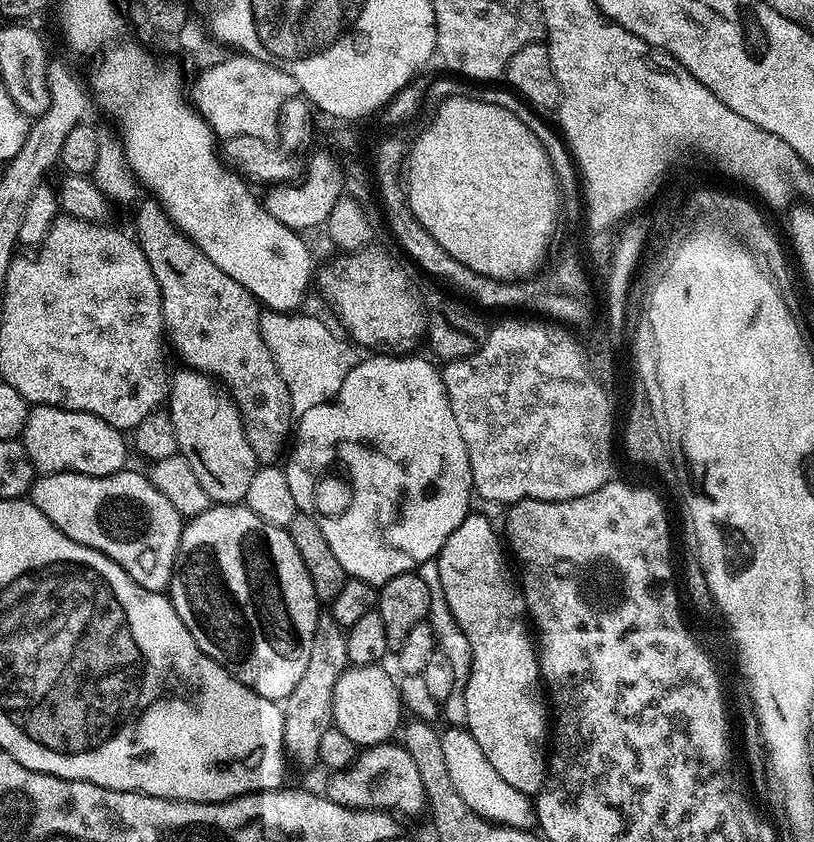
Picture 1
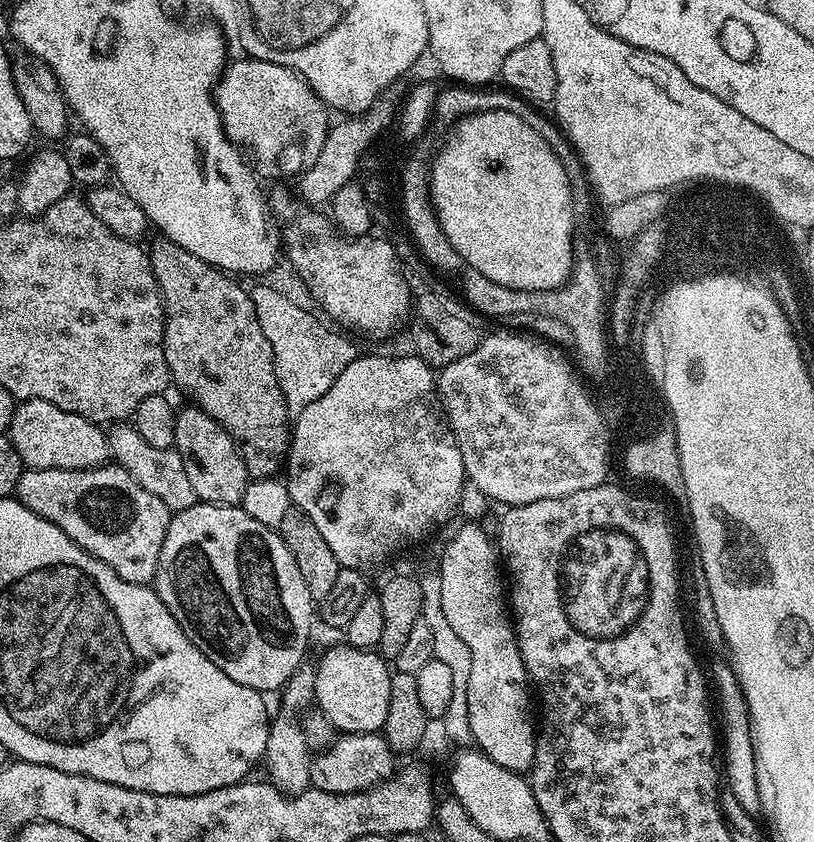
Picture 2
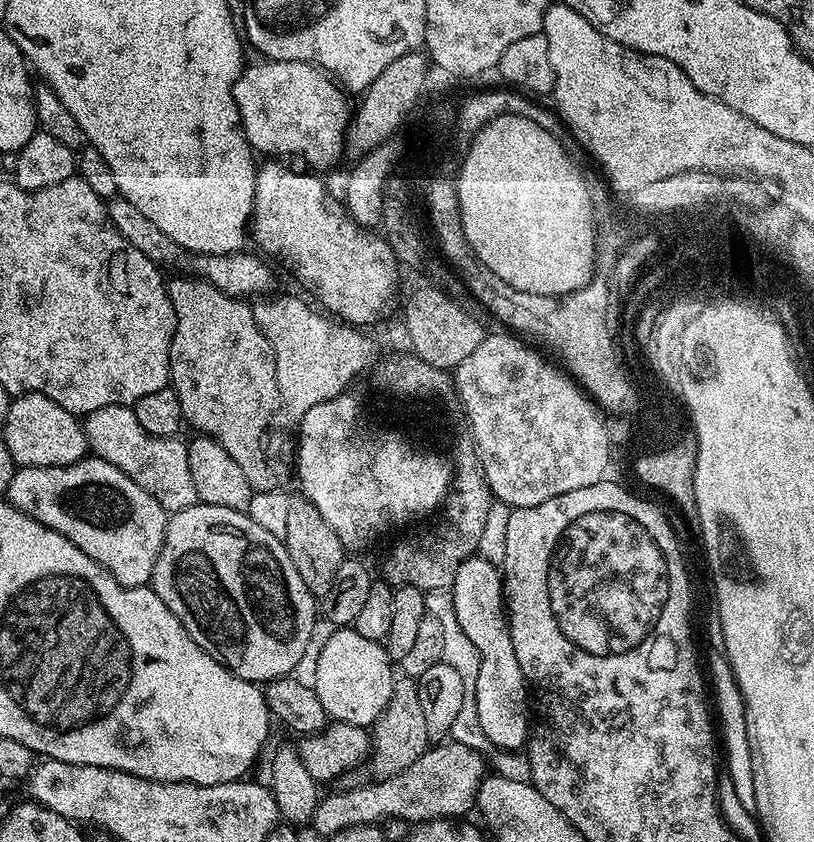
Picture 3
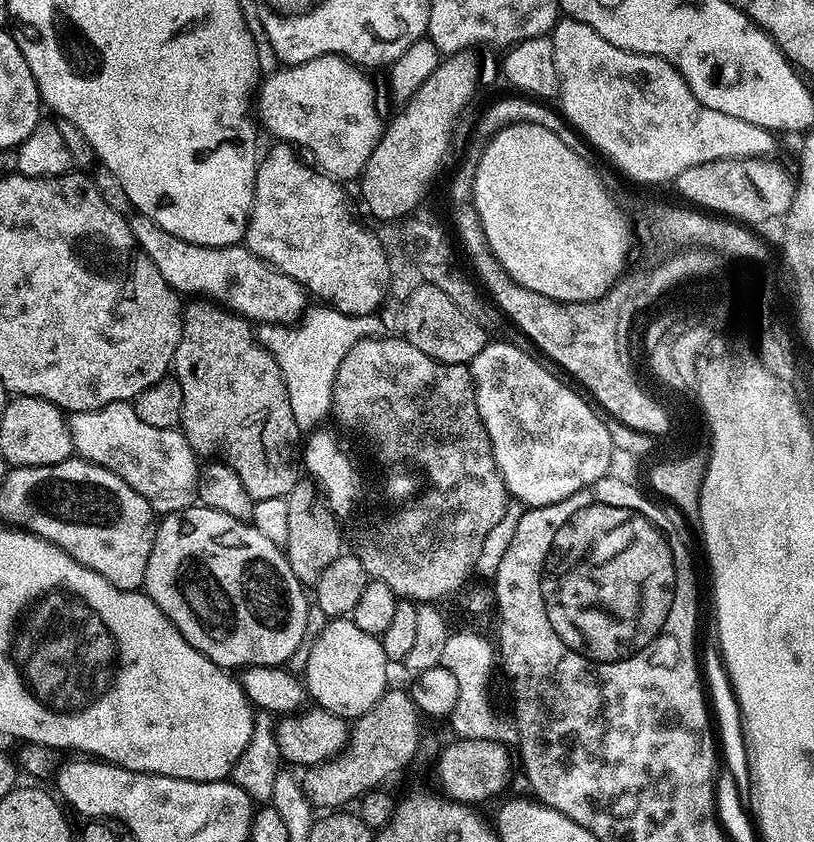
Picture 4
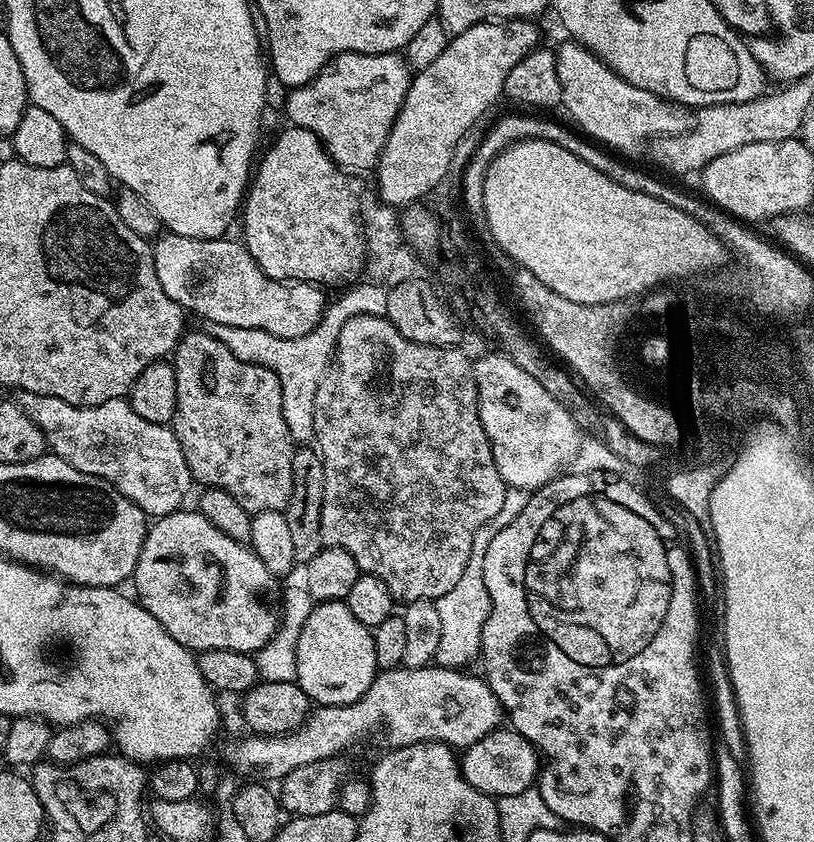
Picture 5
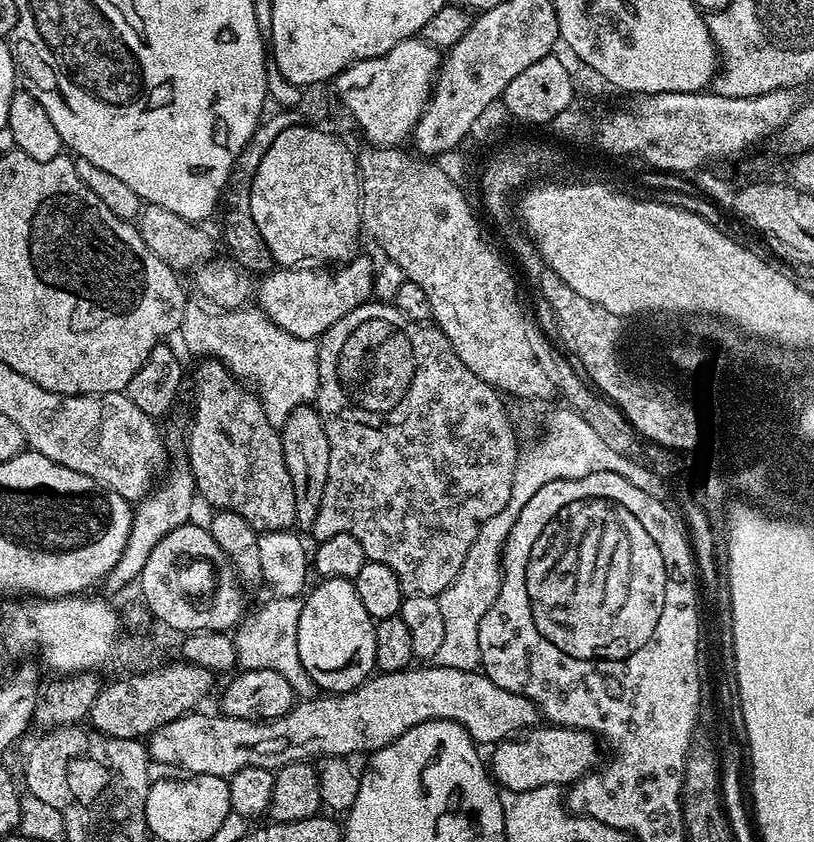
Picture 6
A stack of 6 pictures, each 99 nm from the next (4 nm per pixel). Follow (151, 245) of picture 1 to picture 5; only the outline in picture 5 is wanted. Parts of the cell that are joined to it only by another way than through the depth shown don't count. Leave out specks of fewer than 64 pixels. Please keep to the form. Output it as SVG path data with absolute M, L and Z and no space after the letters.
M207 330L189 331L174 349L176 370L176 413L171 429L182 446L182 454L192 471L193 481L209 488L221 488L232 495L246 511L283 512L292 493L292 454L294 437L282 418L282 386L278 374L266 366L242 362Z

